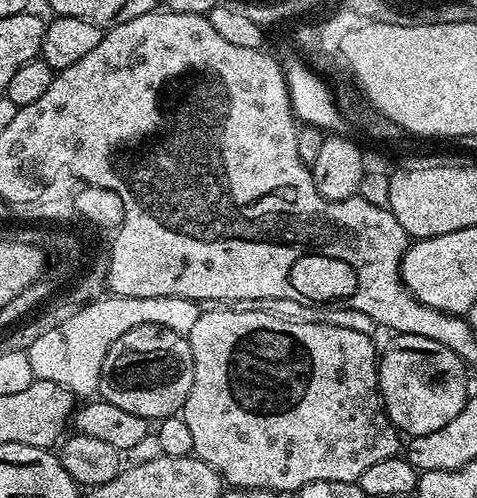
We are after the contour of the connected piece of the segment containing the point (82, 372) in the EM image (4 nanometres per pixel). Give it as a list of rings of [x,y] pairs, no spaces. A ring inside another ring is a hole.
[[[103,295],[90,304],[78,307],[70,319],[60,327],[45,332],[28,350],[32,371],[40,381],[51,381],[66,388],[70,381],[96,381],[100,383],[100,371],[104,367],[104,355],[108,347],[137,325],[162,325],[183,335],[189,335],[196,319],[203,310],[199,302],[179,297],[116,297]]]

